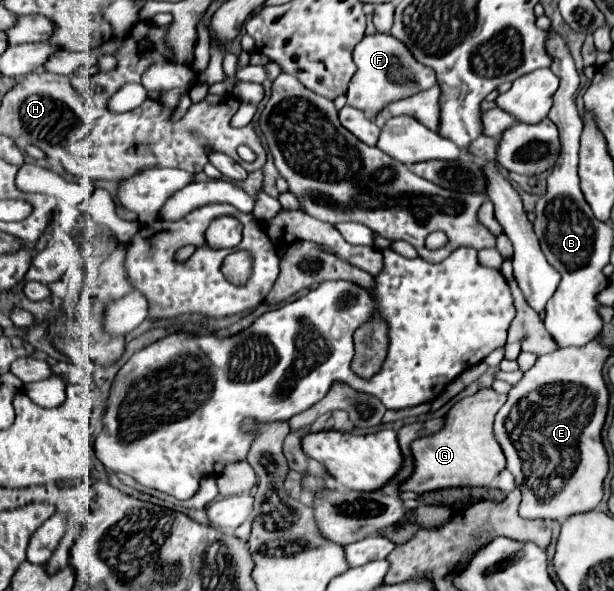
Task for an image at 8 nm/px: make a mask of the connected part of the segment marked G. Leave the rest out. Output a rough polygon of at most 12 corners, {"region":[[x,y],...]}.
{"region":[[506,394],[456,402],[412,442],[402,490],[492,486],[506,468],[492,432]]}

